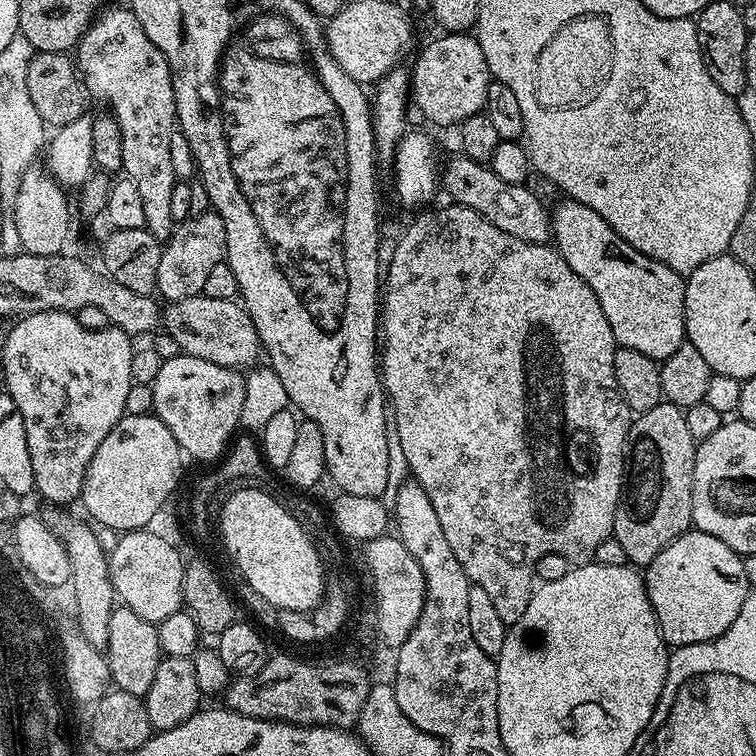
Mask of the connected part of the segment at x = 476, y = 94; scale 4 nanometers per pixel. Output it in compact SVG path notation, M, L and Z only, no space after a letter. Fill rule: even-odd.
M440 34L420 52L410 72L410 96L432 124L459 126L466 118L481 115L488 102L490 77L482 46L472 34Z

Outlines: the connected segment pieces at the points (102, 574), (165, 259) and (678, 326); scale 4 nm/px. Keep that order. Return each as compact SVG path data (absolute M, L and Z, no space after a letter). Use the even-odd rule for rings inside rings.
M68 510L52 511L54 512L46 516L46 523L49 530L64 544L66 554L70 558L70 589L72 588L72 596L76 599L77 627L86 636L90 645L101 650L107 649L110 638L110 614L112 609L117 607L118 597L108 569L109 553L106 551L106 544L104 548L103 542L96 537L97 529L91 523L88 525L75 520L66 512Z
M215 210L203 212L201 216L177 223L160 254L156 292L161 297L164 295L165 301L168 302L201 295L210 270L214 270L214 266L225 263L227 254L224 217Z
M561 199L557 208L551 209L552 240L560 257L594 290L598 302L602 302L602 314L606 314L606 322L610 322L610 330L614 334L617 345L621 348L639 350L651 360L663 362L678 350L678 346L686 343L684 330L684 285L685 277L681 273L670 270L657 260L646 258L638 250L634 250L608 225L606 218L590 206L586 206L577 200Z

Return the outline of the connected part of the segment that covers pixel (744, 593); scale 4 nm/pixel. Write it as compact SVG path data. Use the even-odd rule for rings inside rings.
M689 530L683 532L678 539L670 542L655 558L646 565L642 572L644 585L648 591L650 602L654 606L656 621L665 644L672 648L681 648L691 644L705 644L716 640L738 618L742 610L742 602L746 602L750 591L746 582L746 574L742 571L742 558L726 542L718 542L705 532Z

